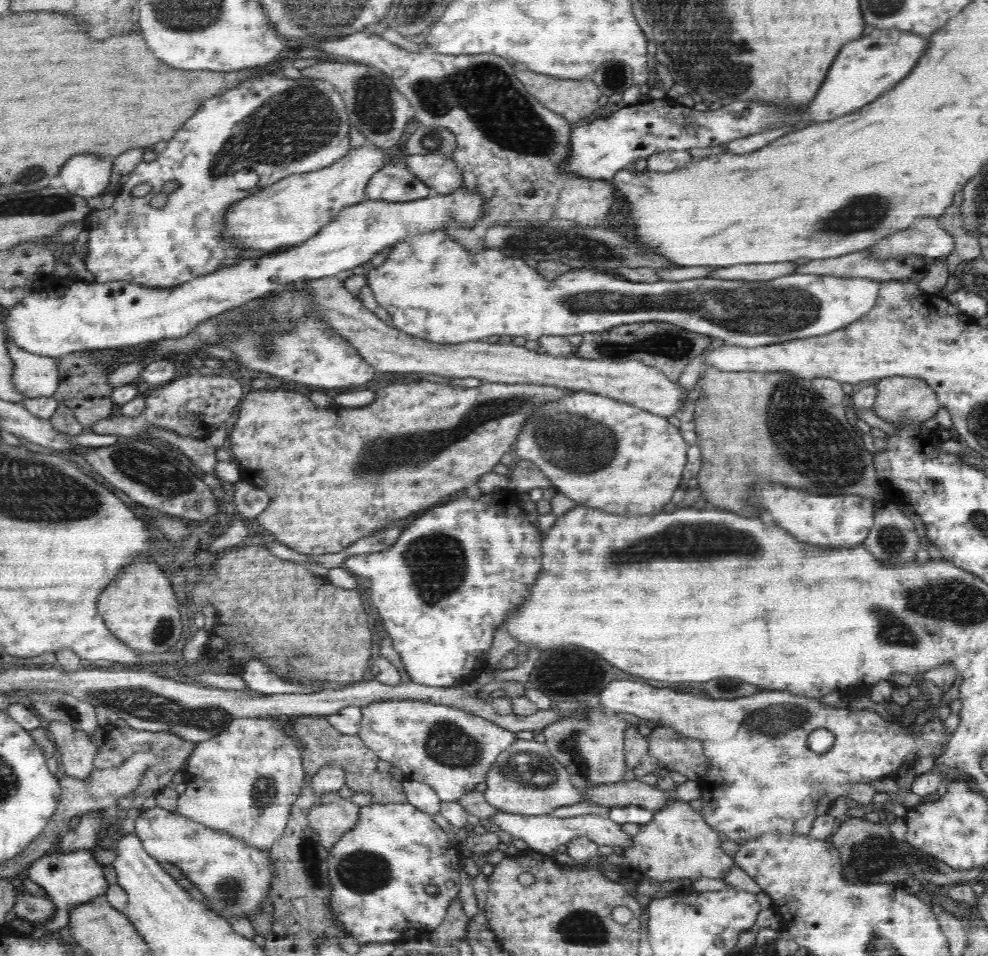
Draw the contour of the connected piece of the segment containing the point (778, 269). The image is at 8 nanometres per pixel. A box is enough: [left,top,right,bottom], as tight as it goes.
[710,262,796,281]

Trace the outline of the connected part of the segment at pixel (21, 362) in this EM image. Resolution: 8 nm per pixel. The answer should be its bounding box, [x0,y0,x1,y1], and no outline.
[7,333,60,398]

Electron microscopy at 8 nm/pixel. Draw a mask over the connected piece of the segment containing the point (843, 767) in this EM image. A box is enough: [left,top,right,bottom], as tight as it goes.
[593,680,947,845]

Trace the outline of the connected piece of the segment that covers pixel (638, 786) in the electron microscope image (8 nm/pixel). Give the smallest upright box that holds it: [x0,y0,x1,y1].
[582,778,668,812]

